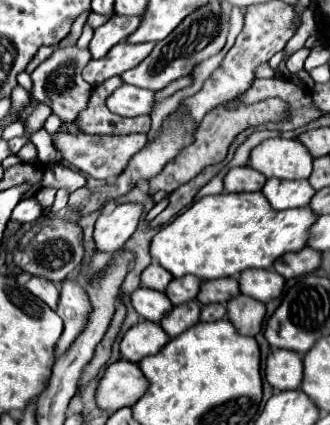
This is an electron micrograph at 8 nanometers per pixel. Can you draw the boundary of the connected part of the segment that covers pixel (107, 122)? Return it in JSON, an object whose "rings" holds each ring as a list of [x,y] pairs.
{"rings":[[[114,76],[97,86],[91,93],[86,109],[78,115],[78,125],[84,133],[88,135],[128,135],[128,133],[148,133],[150,129],[150,115],[140,115],[140,117],[120,117],[108,111],[106,107],[106,99],[118,87],[123,84],[120,76]]]}

